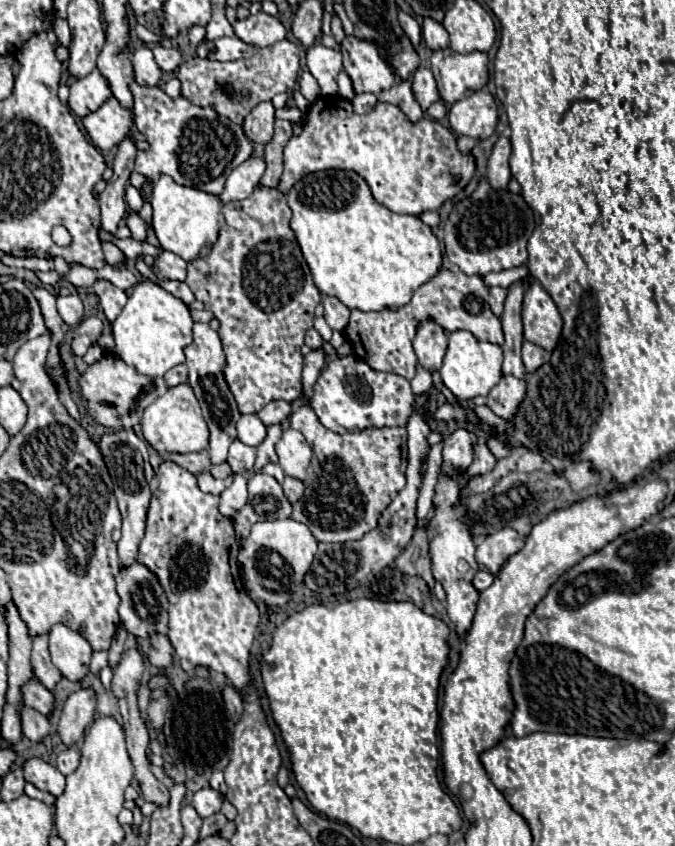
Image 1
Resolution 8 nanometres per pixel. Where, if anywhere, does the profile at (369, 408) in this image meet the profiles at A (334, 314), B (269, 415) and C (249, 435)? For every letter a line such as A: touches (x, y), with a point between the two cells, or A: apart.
A: apart
B: apart
C: apart

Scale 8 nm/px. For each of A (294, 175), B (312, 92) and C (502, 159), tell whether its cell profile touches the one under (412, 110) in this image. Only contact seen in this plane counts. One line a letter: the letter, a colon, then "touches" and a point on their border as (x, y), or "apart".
A: touches (401, 111)
B: apart
C: apart

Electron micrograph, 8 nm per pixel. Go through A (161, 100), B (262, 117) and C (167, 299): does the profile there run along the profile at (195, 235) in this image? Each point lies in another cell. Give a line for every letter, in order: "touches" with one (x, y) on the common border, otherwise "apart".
A: touches (180, 184)
B: apart
C: apart

